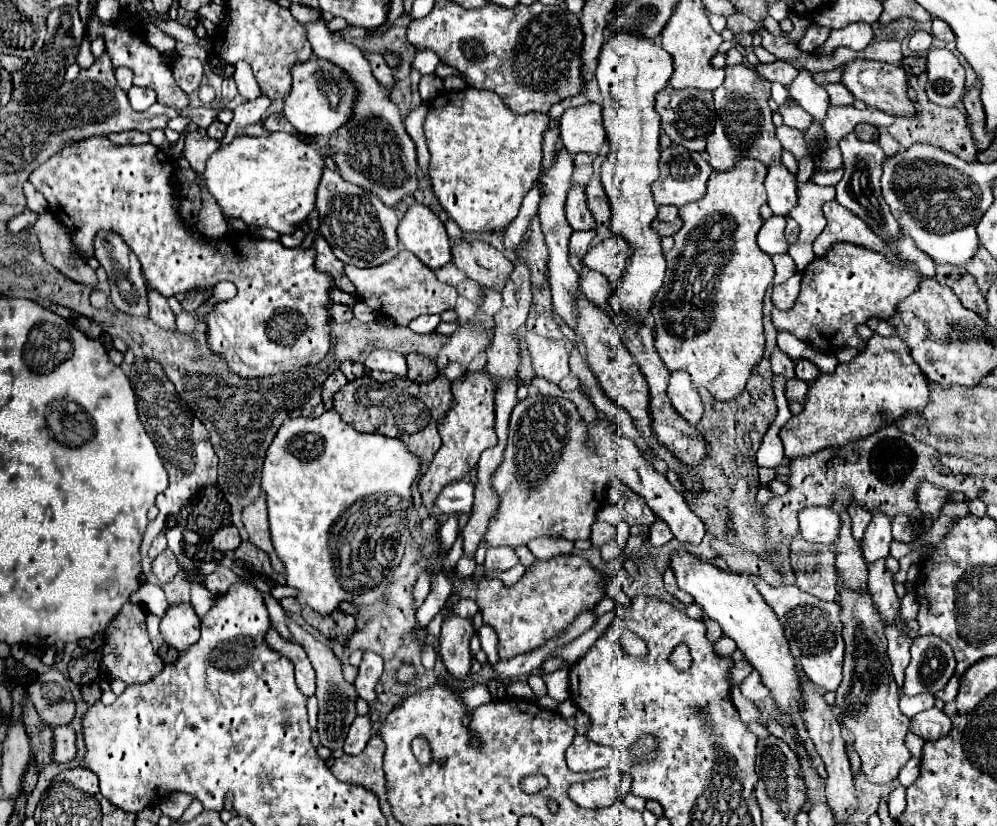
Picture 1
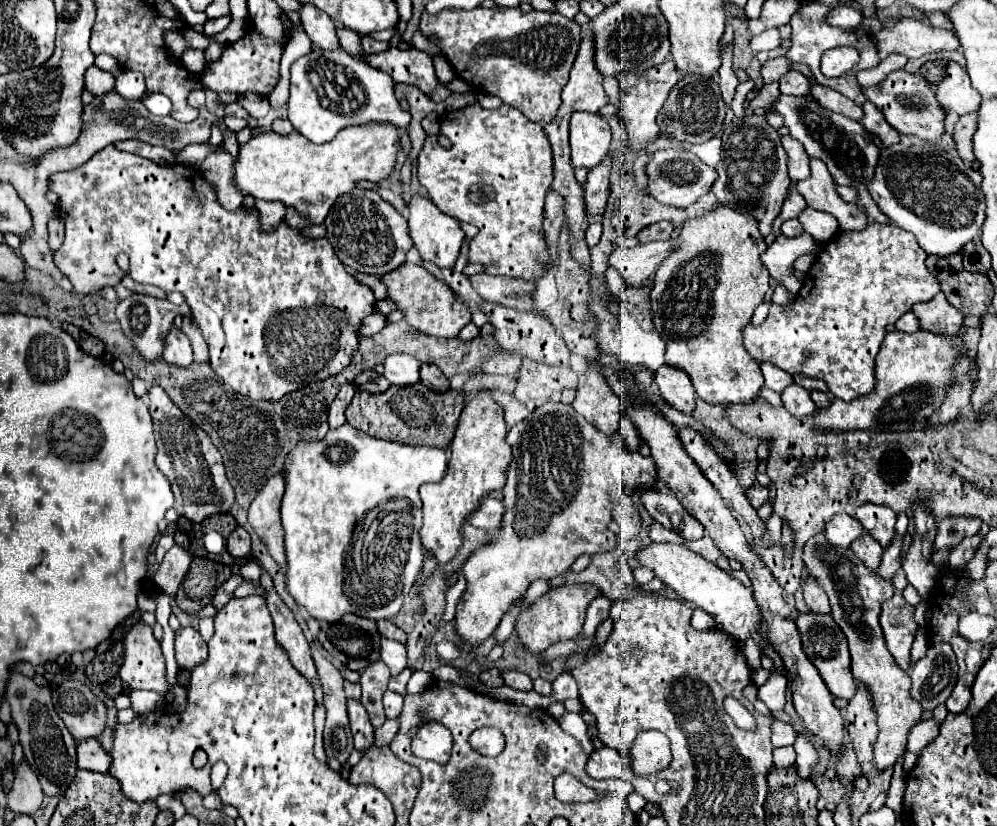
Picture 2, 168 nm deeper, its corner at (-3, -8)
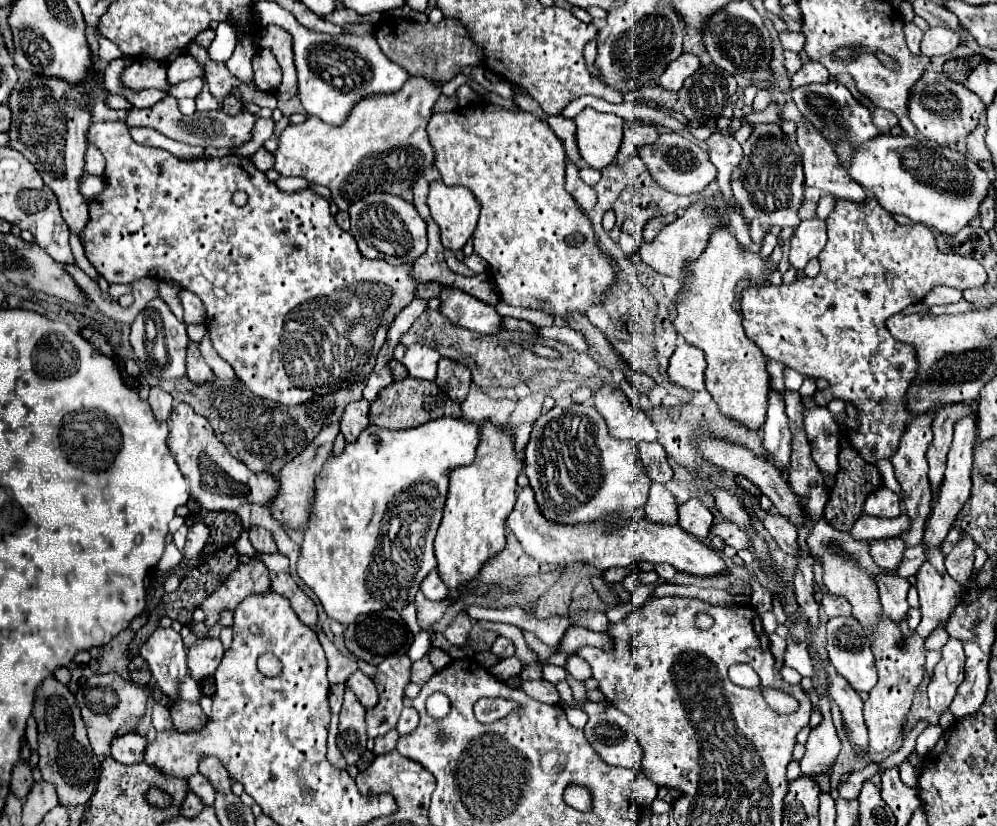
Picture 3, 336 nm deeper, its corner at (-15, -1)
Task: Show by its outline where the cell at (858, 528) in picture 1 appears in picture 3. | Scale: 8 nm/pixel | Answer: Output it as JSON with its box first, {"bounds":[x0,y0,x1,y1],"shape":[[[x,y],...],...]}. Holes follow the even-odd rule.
{"bounds":[870,537,906,573],"shape":[[[900,537],[870,543],[870,555],[872,555],[874,563],[880,569],[890,571],[890,573],[896,573],[900,561],[904,557],[904,549],[906,549],[906,543]]]}

